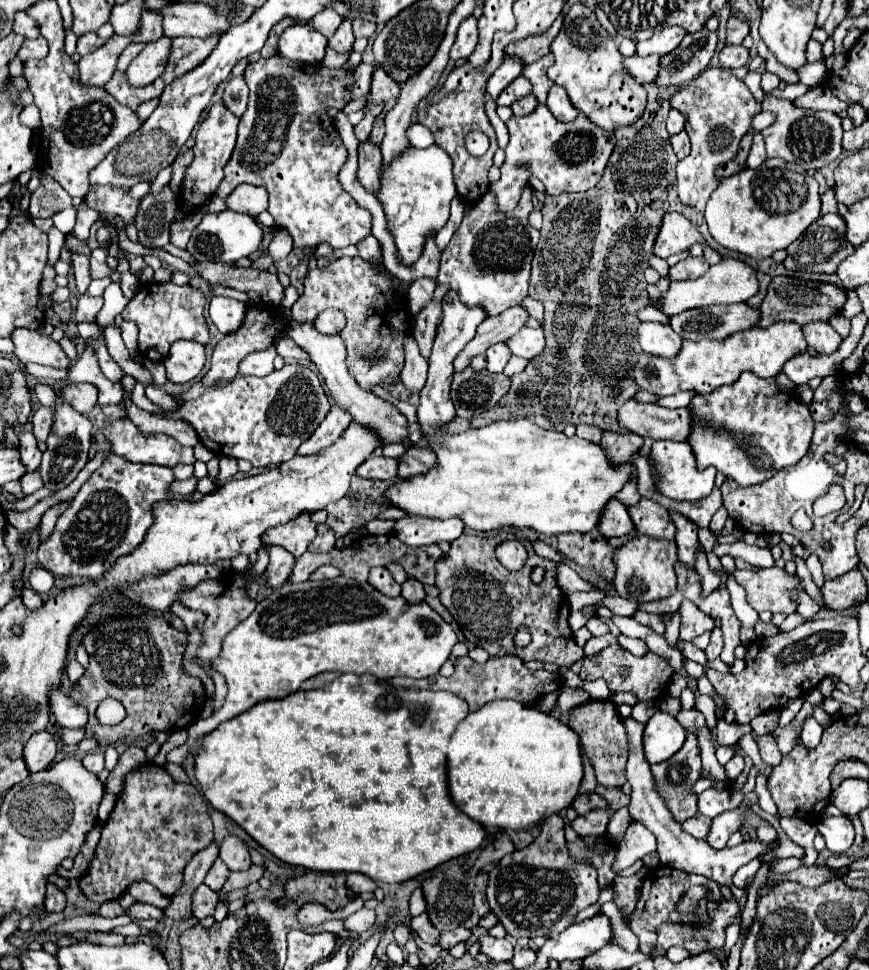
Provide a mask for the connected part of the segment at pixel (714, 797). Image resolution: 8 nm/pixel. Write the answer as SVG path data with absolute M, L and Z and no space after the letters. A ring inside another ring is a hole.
M745 784L741 790L735 788L725 788L725 790L705 790L703 794L699 794L699 812L705 816L719 816L727 810L737 808L745 794L749 794L753 790L753 784Z

